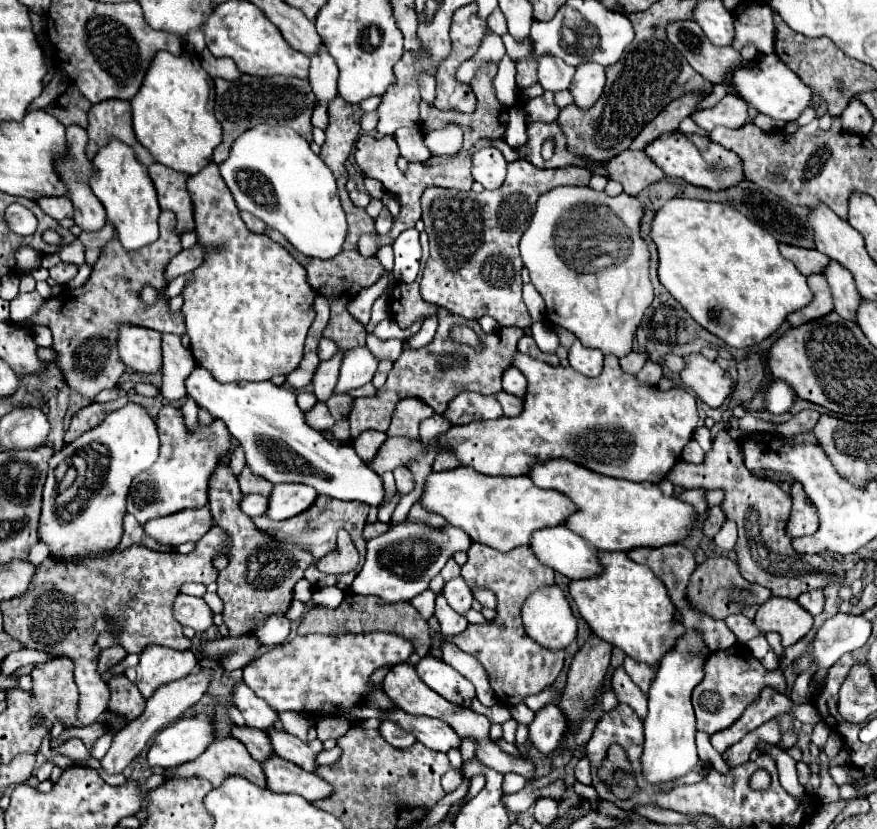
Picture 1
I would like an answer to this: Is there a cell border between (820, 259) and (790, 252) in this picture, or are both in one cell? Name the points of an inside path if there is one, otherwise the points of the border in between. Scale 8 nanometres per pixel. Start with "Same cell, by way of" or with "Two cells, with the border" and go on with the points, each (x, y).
Same cell, by way of (805, 262)

